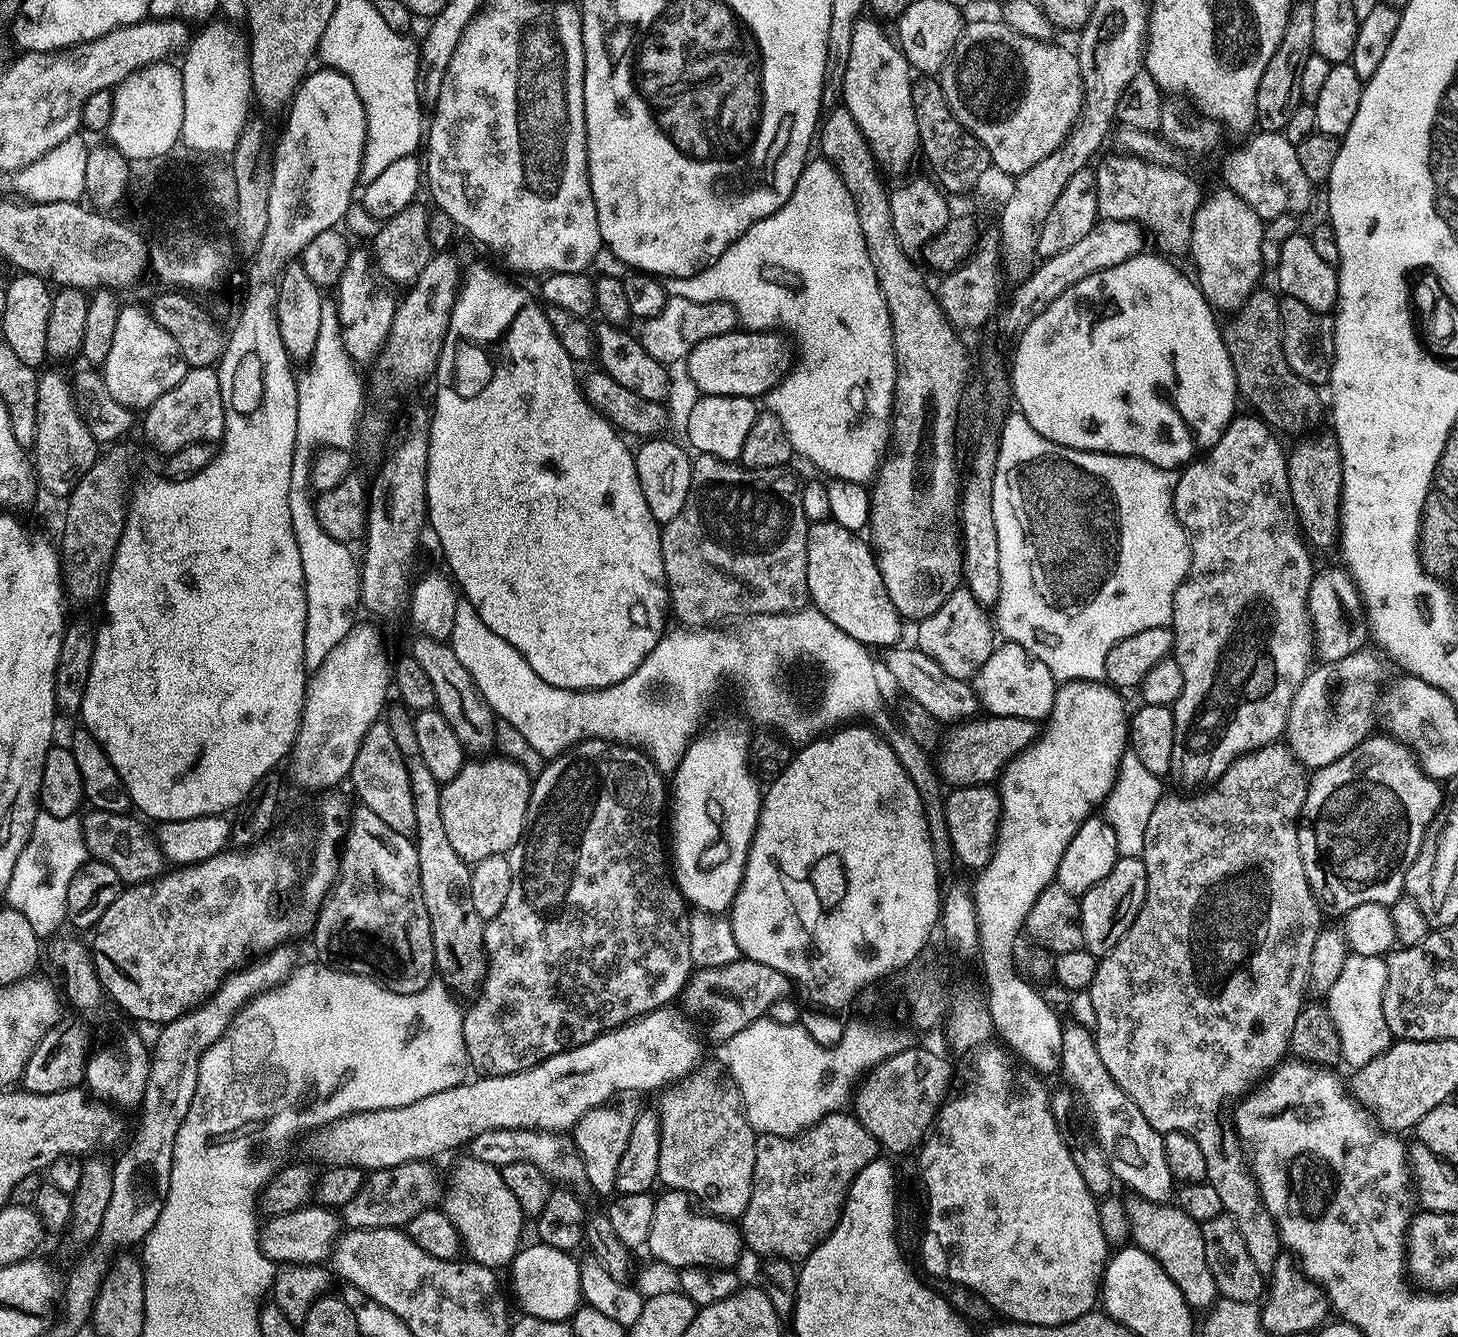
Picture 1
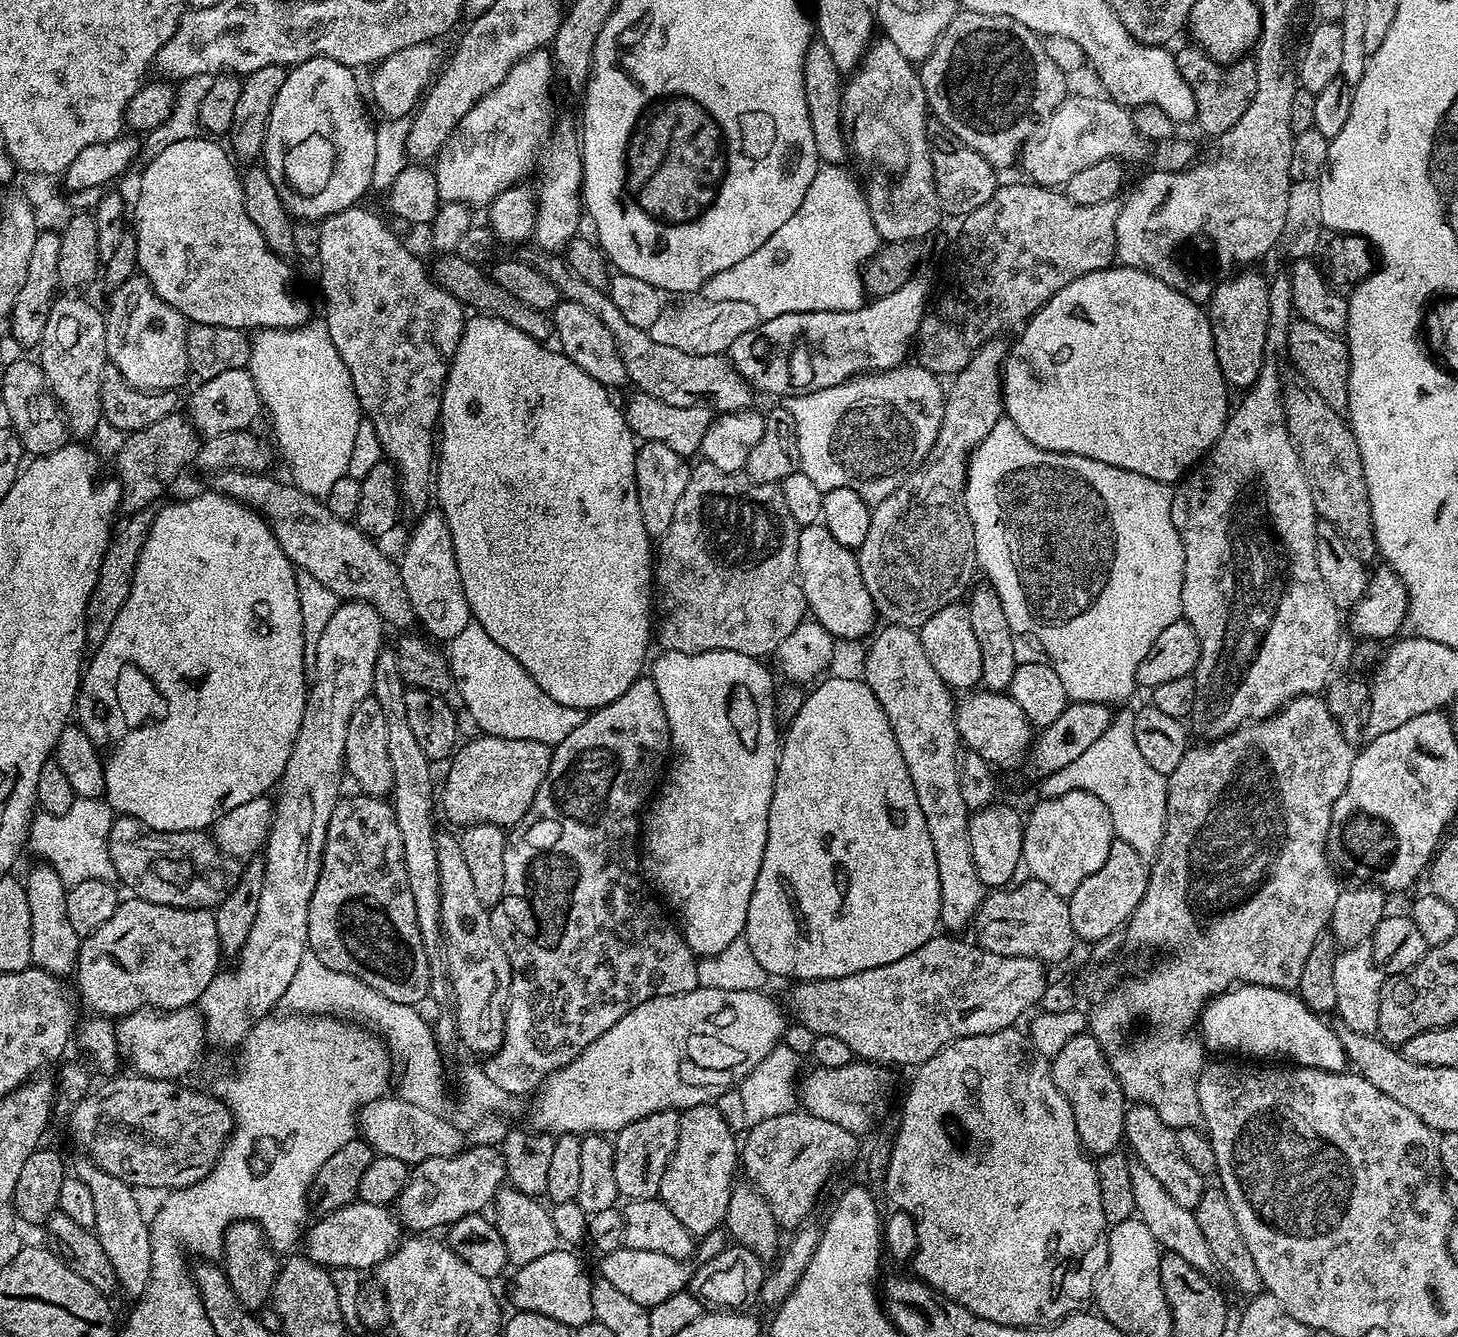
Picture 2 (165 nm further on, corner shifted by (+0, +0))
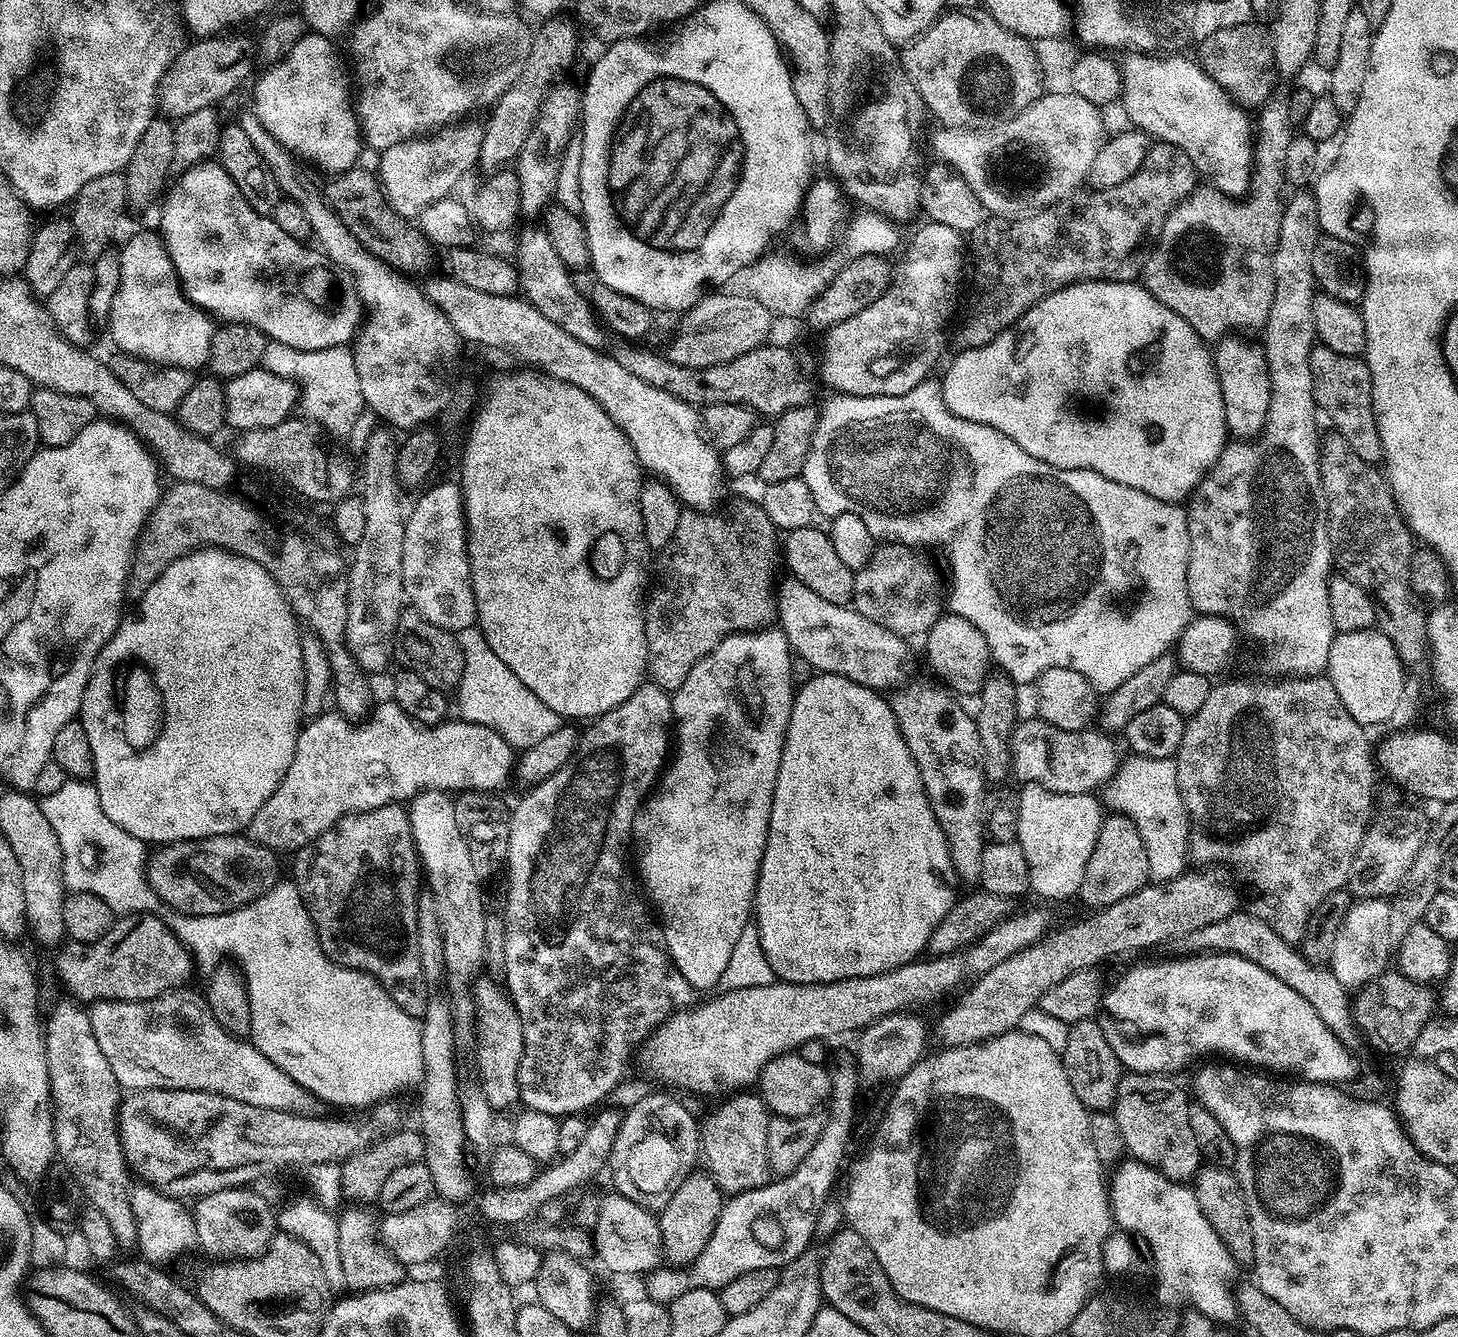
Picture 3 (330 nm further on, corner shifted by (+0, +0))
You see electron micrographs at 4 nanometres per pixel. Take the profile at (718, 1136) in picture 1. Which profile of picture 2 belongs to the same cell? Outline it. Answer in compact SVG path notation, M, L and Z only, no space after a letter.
M715 1103L699 1104L680 1112L678 1146L668 1163L666 1174L662 1174L659 1199L692 1232L701 1238L719 1229L730 1206L732 1185L738 1172L738 1136L732 1133L728 1120L716 1109Z

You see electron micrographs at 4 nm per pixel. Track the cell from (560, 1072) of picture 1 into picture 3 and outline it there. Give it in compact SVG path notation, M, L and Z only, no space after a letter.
M1026 912L1018 916L1011 915L1009 918L1002 920L999 924L991 929L984 939L976 941L975 944L965 947L963 950L952 953L951 956L932 956L925 958L917 958L911 964L903 964L889 972L882 974L870 974L869 976L859 976L858 978L846 978L838 982L830 982L829 984L789 984L787 982L777 982L770 986L750 986L749 988L734 988L731 990L721 991L721 996L716 996L713 1000L708 1000L705 1004L697 1003L695 1006L689 1006L679 1009L672 1013L663 1024L657 1024L654 1031L639 1045L638 1054L640 1051L640 1064L644 1067L644 1072L648 1076L653 1076L656 1080L661 1080L664 1084L673 1084L676 1088L685 1088L688 1092L697 1092L700 1096L720 1096L725 1094L735 1093L737 1090L744 1090L747 1084L755 1085L760 1078L760 1071L772 1060L774 1056L783 1056L791 1053L793 1050L799 1049L802 1042L810 1042L811 1040L823 1040L825 1042L831 1041L831 1036L840 1036L843 1032L859 1033L861 1030L868 1027L869 1024L876 1020L882 1019L883 1016L893 1016L895 1012L903 1012L911 1009L912 1003L926 1002L942 993L948 988L956 985L962 981L966 976L975 974L983 974L994 970L994 966L998 966L998 962L1006 962L1006 958L1010 958L1010 954L1018 954L1018 950L1022 950L1026 946L1030 946L1034 942L1038 942L1040 937L1045 935L1046 927L1044 928L1044 916L1040 912Z

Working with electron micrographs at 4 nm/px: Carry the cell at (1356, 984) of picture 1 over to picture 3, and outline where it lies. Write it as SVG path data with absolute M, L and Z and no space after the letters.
M1357 899L1348 909L1334 941L1334 954L1330 967L1334 978L1349 990L1359 990L1372 980L1377 980L1389 967L1394 952L1394 942L1390 938L1390 903L1387 899Z

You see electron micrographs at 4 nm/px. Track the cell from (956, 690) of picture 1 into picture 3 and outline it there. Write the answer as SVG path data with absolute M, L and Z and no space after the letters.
M1039 718L1021 719L1012 731L1011 775L1017 776L1024 784L1037 784L1051 792L1095 793L1116 772L1118 759L1116 744L1112 741L1115 739L1111 735L1092 731L1058 730L1058 726L1050 726Z

